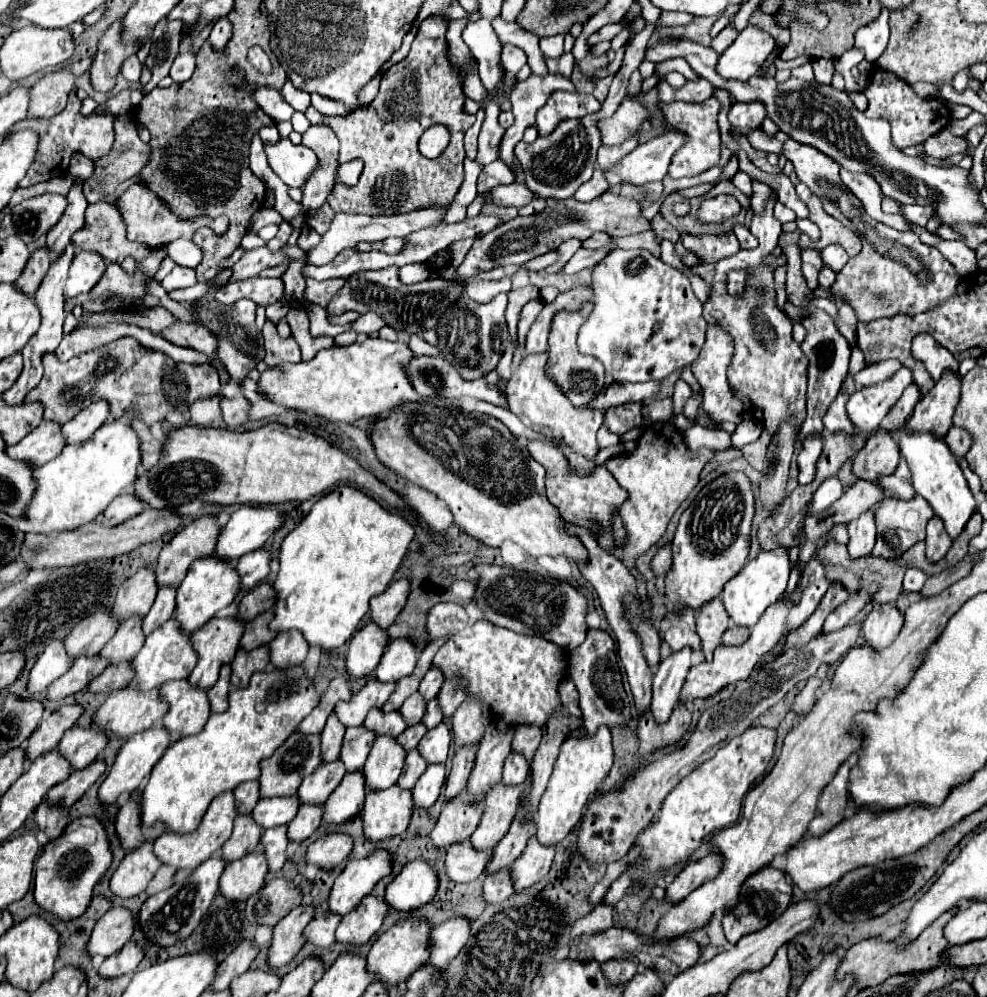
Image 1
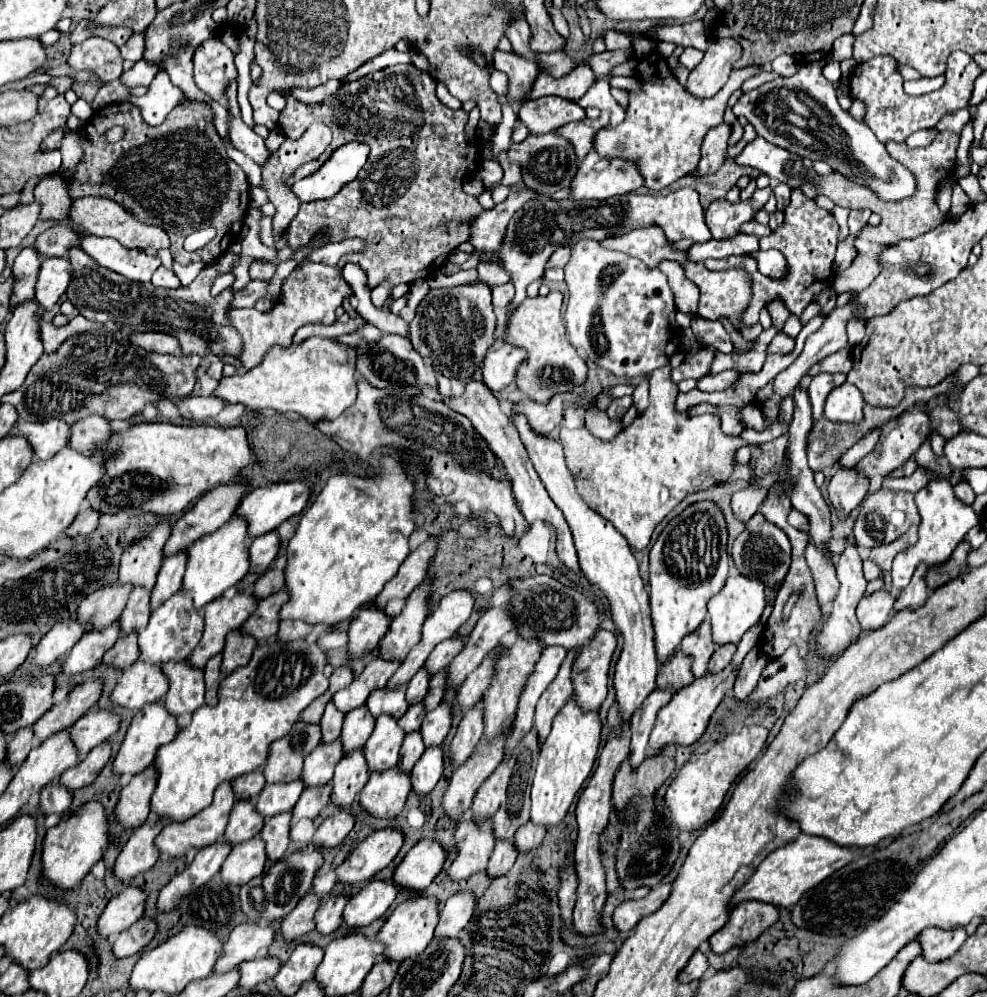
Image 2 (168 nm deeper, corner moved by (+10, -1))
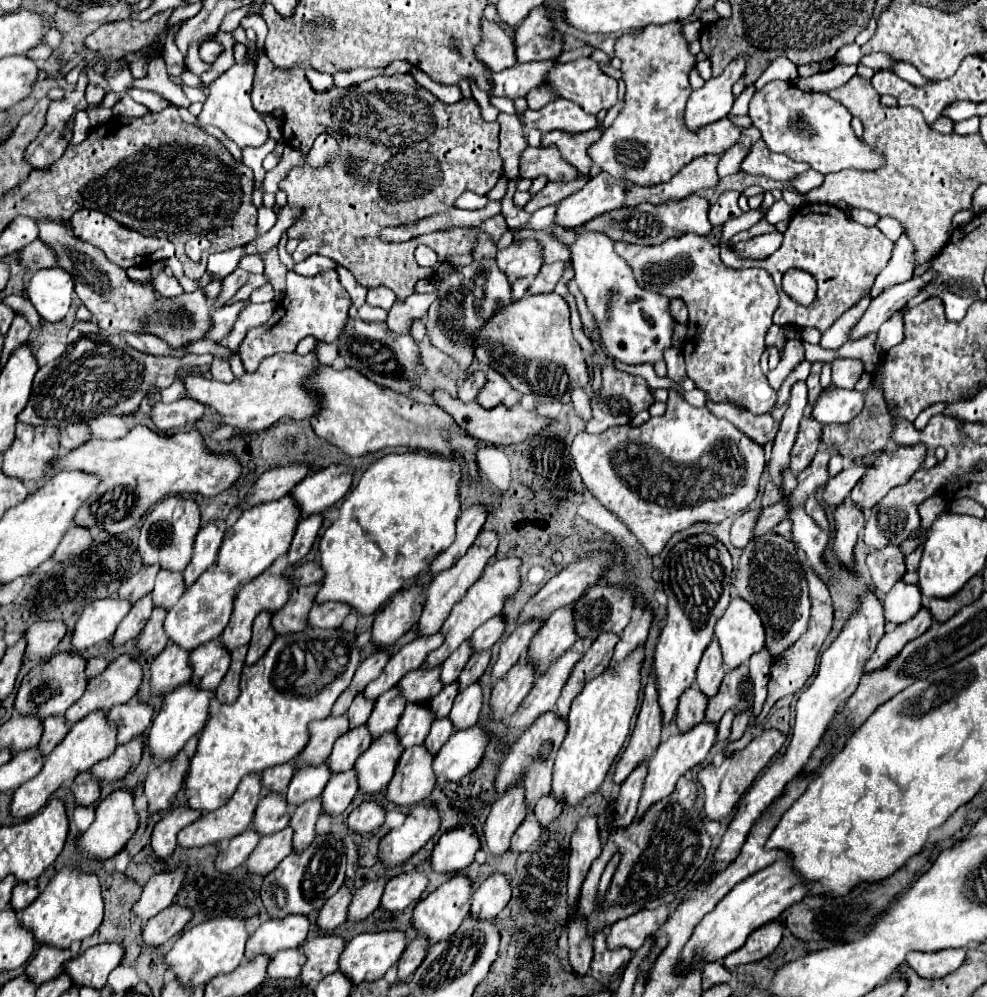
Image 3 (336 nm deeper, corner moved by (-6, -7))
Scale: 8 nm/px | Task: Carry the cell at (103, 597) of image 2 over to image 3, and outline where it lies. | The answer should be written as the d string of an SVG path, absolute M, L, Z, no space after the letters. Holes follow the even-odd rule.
M156 564L150 566L142 566L140 572L136 572L134 576L130 576L118 590L120 598L128 598L132 602L140 600L142 596L146 596L148 592L152 592L154 588L154 578L158 574L160 568L156 568Z

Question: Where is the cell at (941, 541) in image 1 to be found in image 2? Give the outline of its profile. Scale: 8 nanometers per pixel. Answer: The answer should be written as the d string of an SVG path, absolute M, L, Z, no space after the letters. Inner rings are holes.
M920 564L910 580L910 584L900 592L900 596L896 598L896 604L894 604L894 612L902 610L902 608L918 608L926 602L928 598L928 586L924 582L926 578L926 572L928 572L928 566Z

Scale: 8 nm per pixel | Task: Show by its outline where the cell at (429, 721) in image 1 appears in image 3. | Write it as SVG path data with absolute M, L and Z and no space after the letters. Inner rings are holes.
M490 650L476 652L476 654L468 660L468 664L466 664L464 672L462 672L462 674L460 674L460 678L458 678L460 688L466 688L466 686L470 686L472 682L476 682L476 680L484 674L486 666L490 664L490 658L492 658L492 652L490 652Z

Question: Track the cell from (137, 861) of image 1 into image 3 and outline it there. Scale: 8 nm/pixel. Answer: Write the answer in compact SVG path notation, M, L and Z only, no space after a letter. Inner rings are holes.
M188 806L184 808L174 808L170 810L156 826L154 826L154 832L152 832L152 850L158 858L166 858L174 852L176 848L176 836L178 832L192 824L196 818L200 818L202 812L196 812L196 810L190 810Z

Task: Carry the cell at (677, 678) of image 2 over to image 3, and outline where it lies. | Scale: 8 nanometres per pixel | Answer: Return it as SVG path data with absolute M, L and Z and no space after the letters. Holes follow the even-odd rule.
M692 686L684 692L684 696L680 698L678 716L676 716L676 724L678 724L680 732L688 732L688 728L692 728L692 724L698 724L700 720L704 720L706 702L708 702L708 698L696 686Z

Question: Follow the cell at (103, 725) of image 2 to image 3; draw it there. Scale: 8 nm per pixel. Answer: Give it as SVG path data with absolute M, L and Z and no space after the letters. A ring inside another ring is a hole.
M138 700L110 708L108 718L118 726L118 744L130 742L134 736L142 734L150 726L152 714L154 708Z

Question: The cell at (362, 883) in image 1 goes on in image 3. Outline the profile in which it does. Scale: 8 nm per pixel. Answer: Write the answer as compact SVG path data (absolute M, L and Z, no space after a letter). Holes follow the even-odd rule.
M416 806L400 828L390 830L380 840L380 860L386 866L400 866L418 852L440 828L440 816L434 806Z

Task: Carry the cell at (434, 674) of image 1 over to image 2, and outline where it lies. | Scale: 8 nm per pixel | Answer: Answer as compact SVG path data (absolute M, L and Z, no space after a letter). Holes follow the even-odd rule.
M448 638L448 640L440 642L440 644L432 650L432 654L428 656L428 660L426 660L426 664L424 664L424 668L428 670L428 676L432 678L432 676L436 676L440 670L444 670L444 668L452 662L452 658L462 650L462 646L464 646L464 642L462 642L460 638Z

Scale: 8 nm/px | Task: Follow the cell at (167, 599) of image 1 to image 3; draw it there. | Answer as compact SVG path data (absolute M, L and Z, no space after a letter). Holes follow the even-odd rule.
M212 520L210 524L200 528L194 542L194 556L188 568L184 570L186 586L192 586L196 578L204 572L204 568L210 568L216 562L216 552L220 552L220 544L226 528L228 528L226 520Z

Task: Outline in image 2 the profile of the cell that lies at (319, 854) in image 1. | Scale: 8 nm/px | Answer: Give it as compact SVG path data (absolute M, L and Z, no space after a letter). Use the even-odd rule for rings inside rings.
M336 812L326 818L312 838L312 846L338 846L354 826L354 818L346 812Z

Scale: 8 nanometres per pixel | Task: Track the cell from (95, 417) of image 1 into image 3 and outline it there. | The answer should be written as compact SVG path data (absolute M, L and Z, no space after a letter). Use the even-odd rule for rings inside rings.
M16 424L16 440L10 450L2 454L2 472L22 482L36 482L44 478L48 460L58 456L58 430L50 426Z

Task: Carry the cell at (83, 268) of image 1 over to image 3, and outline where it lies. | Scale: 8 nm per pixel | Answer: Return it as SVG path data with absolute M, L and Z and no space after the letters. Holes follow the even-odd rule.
M58 266L44 268L30 276L24 292L44 322L58 322L70 310L74 280Z

